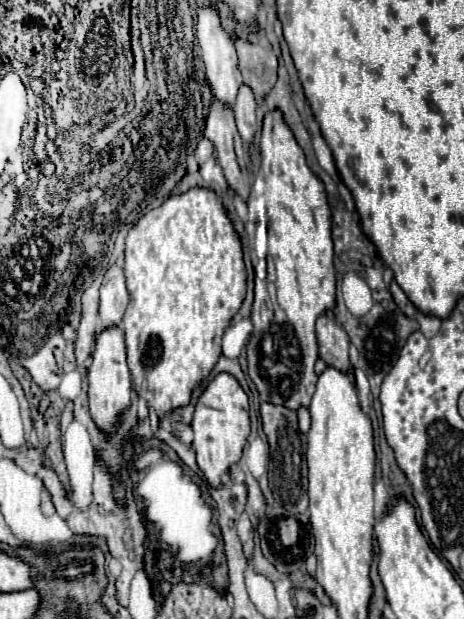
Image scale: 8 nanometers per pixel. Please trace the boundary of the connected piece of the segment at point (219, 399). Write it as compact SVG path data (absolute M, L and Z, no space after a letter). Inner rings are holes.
M219 374L209 382L205 392L201 394L195 416L193 416L193 448L197 454L197 464L205 474L205 480L211 488L219 488L229 468L239 462L241 450L249 436L249 400L239 382L231 374Z

